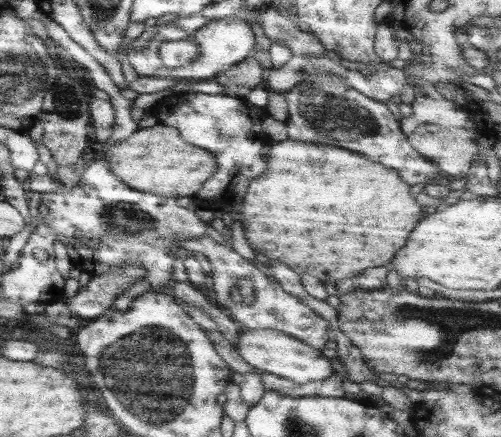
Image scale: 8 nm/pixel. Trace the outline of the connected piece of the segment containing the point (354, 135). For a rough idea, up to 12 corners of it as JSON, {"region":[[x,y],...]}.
{"region":[[336,76],[283,96],[290,140],[334,144],[438,178],[384,103]]}

